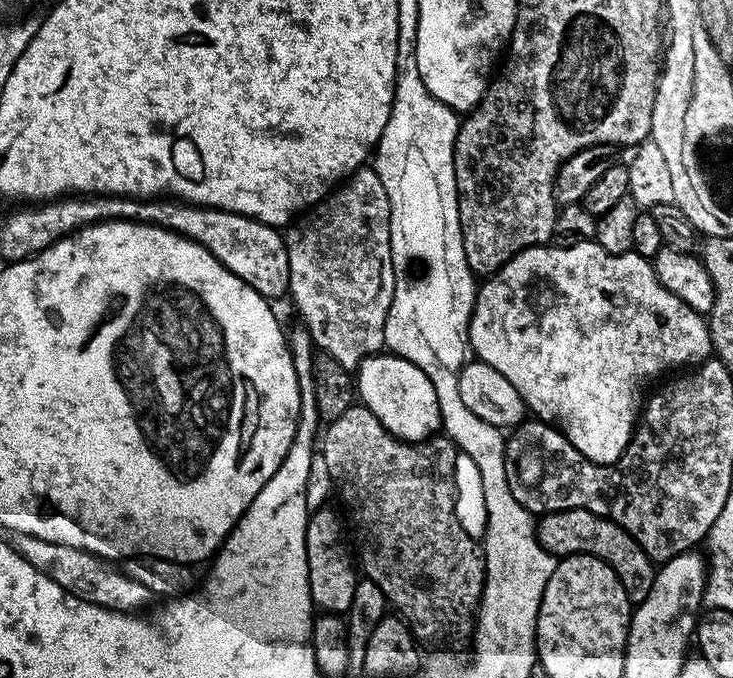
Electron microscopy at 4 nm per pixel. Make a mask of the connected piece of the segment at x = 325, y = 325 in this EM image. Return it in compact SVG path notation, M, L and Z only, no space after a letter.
M365 166L352 173L319 204L303 213L283 233L290 262L290 300L300 311L303 327L312 335L313 345L330 354L349 370L359 369L367 356L377 355L384 348L386 318L394 298L394 266L390 250L390 202L382 178L375 167Z

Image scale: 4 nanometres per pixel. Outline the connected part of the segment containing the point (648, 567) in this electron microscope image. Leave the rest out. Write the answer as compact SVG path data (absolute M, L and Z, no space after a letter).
M581 508L565 512L549 512L539 517L535 525L536 538L541 547L557 558L565 556L596 556L618 574L629 601L639 605L650 594L657 574L657 565L644 553L642 546L630 533L604 516L596 516Z

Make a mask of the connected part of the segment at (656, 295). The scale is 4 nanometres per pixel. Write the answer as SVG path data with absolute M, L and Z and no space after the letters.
M595 240L578 242L569 248L557 248L555 246L537 246L522 250L510 262L506 262L493 276L487 277L477 287L476 301L472 307L472 317L468 319L468 334L466 337L470 348L473 348L475 359L482 361L486 366L494 366L514 390L524 400L524 407L533 417L547 422L560 429L568 440L587 460L593 460L596 464L613 464L613 462L628 451L628 444L632 440L632 434L636 430L638 417L642 412L642 405L646 400L644 387L655 376L668 372L671 368L680 368L683 364L699 366L713 355L712 335L708 329L707 319L701 313L695 312L682 298L670 294L662 282L658 282L655 267L650 263L649 257L640 256L636 252L623 252L615 256L602 246L598 246Z

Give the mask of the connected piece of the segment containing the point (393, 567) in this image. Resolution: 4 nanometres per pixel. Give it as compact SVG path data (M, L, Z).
M353 406L350 410L346 410L346 414L342 414L342 418L331 421L325 428L328 429L325 432L323 429L322 432L322 440L324 436L322 454L326 458L326 470L330 470L330 478L334 482L335 491L338 496L340 492L345 506L352 511L352 516L356 519L356 528L360 531L361 538L365 540L365 544L360 548L360 560L358 558L362 572L362 567L364 567L363 575L378 585L389 605L396 604L395 611L406 621L408 629L411 630L417 641L444 640L447 636L466 634L468 636L473 631L477 609L480 607L480 597L483 594L484 549L476 538L466 534L455 516L455 460L458 453L455 444L444 434L437 434L423 442L399 440L397 436L390 434L390 430L386 430L386 426L382 426L382 422L378 422L378 418L374 418L374 414L369 408L363 406Z

